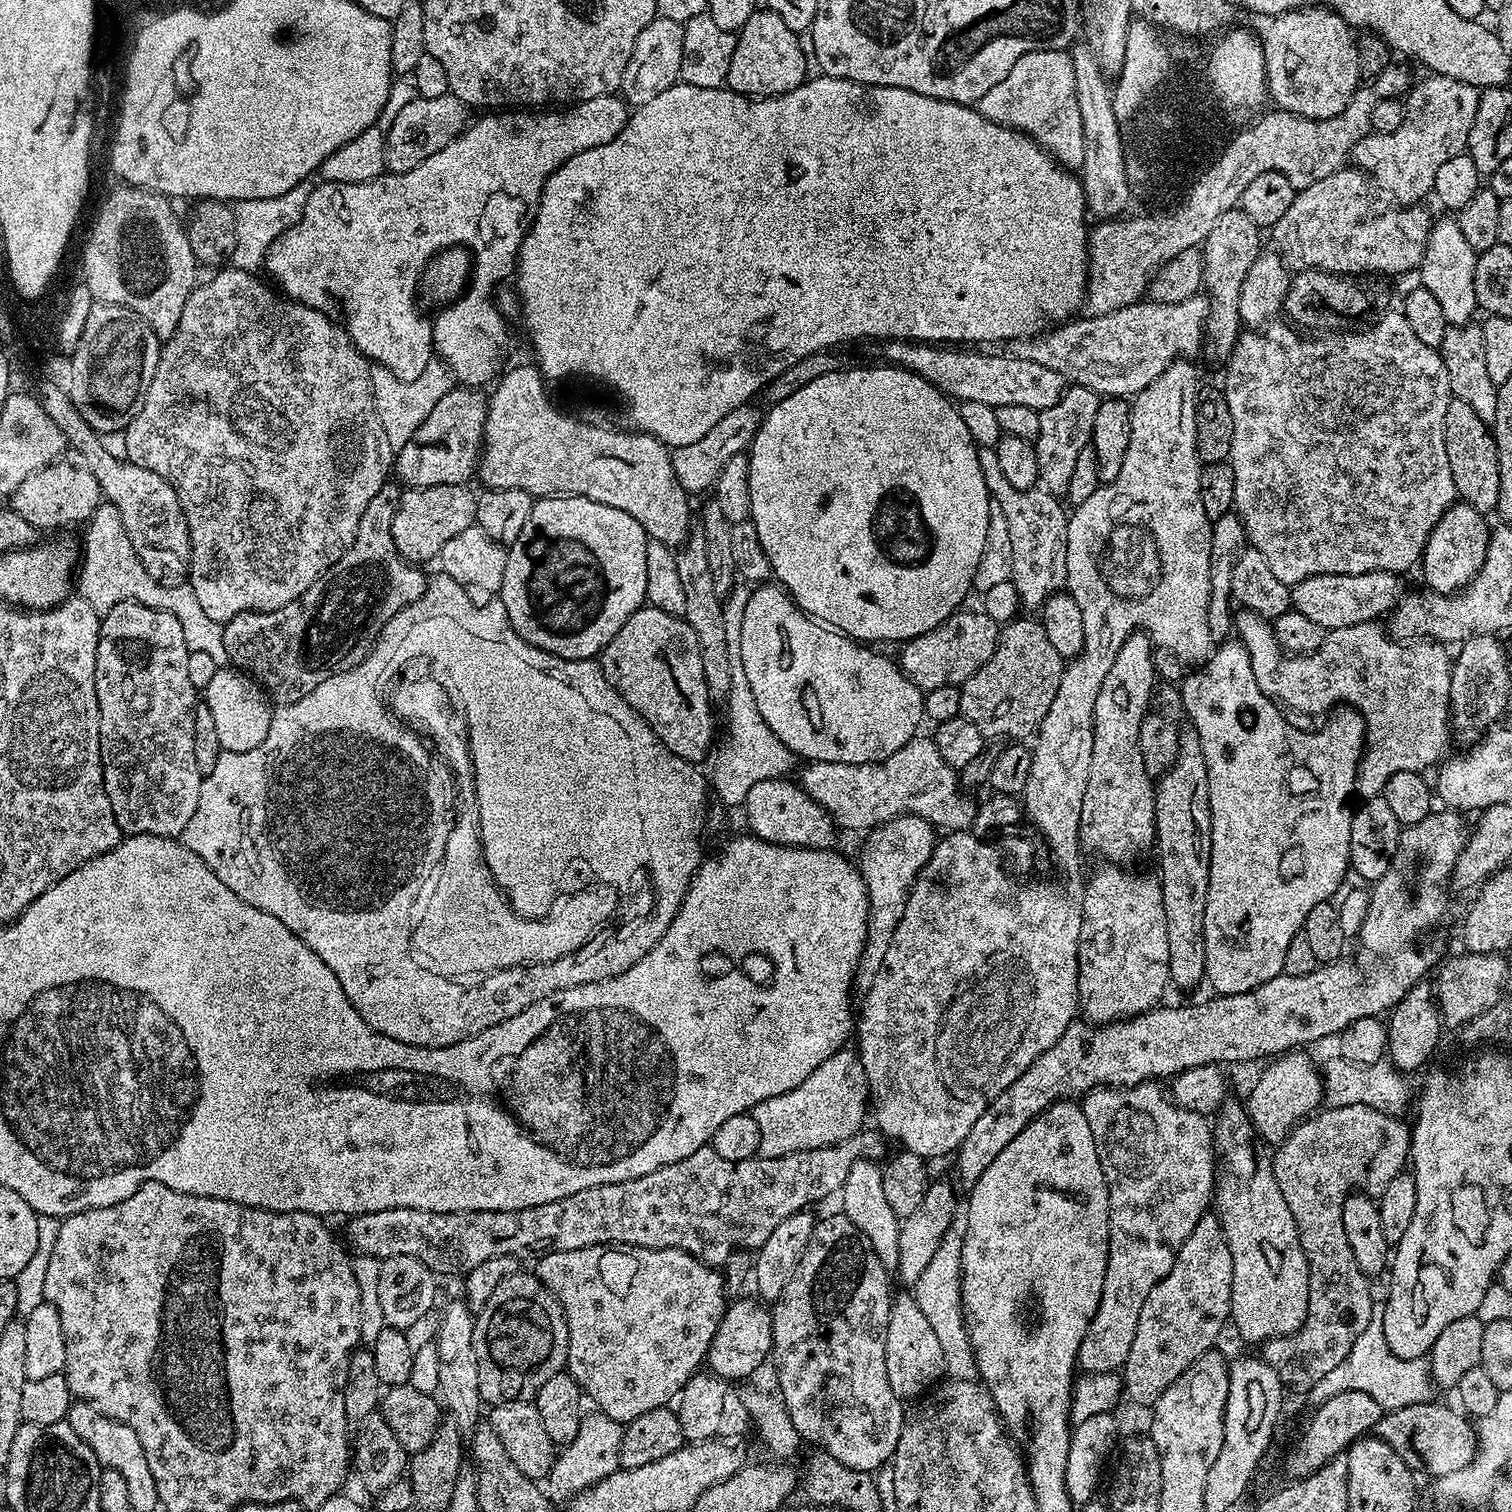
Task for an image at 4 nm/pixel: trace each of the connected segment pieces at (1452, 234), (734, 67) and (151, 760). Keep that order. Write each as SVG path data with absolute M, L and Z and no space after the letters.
M1440 217L1433 223L1428 236L1423 262L1418 269L1421 285L1430 290L1438 299L1447 325L1463 326L1469 323L1477 313L1477 295L1474 293L1474 270L1477 266L1477 253L1470 242L1462 235L1457 219Z
M758 10L748 19L746 26L740 28L736 37L734 58L730 62L726 84L732 91L743 96L781 96L804 83L806 68L806 57L797 32L790 30L790 26L786 26L778 14Z
M127 600L114 610L103 613L98 638L98 654L96 655L96 697L100 711L100 761L104 775L106 798L110 798L110 810L114 810L114 818L118 822L124 836L171 836L183 837L190 818L194 818L194 810L198 810L198 794L202 779L198 770L198 762L194 759L194 714L198 703L198 690L190 684L189 667L187 666L188 648L183 637L182 622L174 618L174 614L138 604L135 600Z

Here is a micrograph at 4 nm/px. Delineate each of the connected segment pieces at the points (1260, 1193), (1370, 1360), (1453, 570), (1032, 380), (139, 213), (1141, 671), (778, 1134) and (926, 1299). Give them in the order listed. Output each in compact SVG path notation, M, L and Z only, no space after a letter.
M1232 1098L1225 1099L1214 1116L1214 1147L1218 1157L1218 1179L1214 1189L1214 1212L1220 1222L1220 1229L1224 1231L1226 1246L1230 1246L1230 1262L1232 1263L1232 1314L1231 1323L1236 1323L1236 1332L1248 1344L1263 1345L1265 1340L1277 1340L1280 1336L1290 1336L1298 1331L1306 1322L1308 1313L1308 1256L1302 1250L1302 1242L1298 1234L1298 1226L1294 1222L1294 1214L1290 1214L1290 1206L1286 1206L1286 1197L1278 1186L1278 1178L1274 1178L1271 1159L1256 1149L1258 1133L1252 1126L1252 1118L1248 1115L1247 1107Z
M1373 1309L1369 1325L1358 1334L1350 1354L1320 1378L1308 1393L1308 1399L1318 1406L1328 1401L1334 1394L1345 1393L1346 1390L1359 1390L1369 1394L1385 1411L1400 1409L1402 1406L1427 1403L1430 1392L1434 1390L1431 1372L1425 1359L1406 1360L1394 1355L1386 1345L1384 1330L1384 1313L1381 1309Z
M1463 502L1451 504L1442 514L1438 526L1430 530L1422 557L1424 580L1429 589L1450 596L1453 592L1464 589L1466 585L1482 570L1486 562L1486 550L1490 535L1485 513L1474 510L1474 506Z
M885 340L879 348L888 359L885 361L918 374L956 402L982 402L994 409L998 406L1030 406L1042 413L1060 400L1066 387L1066 378L1058 370L1009 354L991 356L979 350L949 350L944 346L907 340Z
M121 183L119 187L105 198L88 232L88 241L84 244L82 283L90 290L93 301L134 310L152 327L161 341L166 341L178 330L182 306L186 306L190 294L198 287L198 263L188 241L185 225L182 222L180 225L169 197L162 192L151 192L149 188L135 188L133 184Z
M1134 631L1122 642L1118 658L1110 665L1106 678L1102 678L1102 690L1094 702L1094 754L1090 758L1090 778L1086 782L1086 794L1082 794L1082 818L1080 819L1080 846L1086 853L1097 852L1104 862L1116 866L1128 866L1147 848L1156 842L1156 797L1150 774L1142 762L1142 750L1138 746L1138 730L1142 718L1148 715L1152 704L1152 689L1158 677L1152 661L1154 645L1146 632Z
M845 1046L830 1058L826 1058L826 1062L822 1062L822 1066L818 1066L818 1070L814 1070L814 1074L806 1078L806 1082L794 1086L794 1090L786 1094L778 1094L774 1098L766 1098L761 1104L751 1109L750 1114L758 1122L760 1156L785 1156L791 1152L841 1144L843 1140L865 1127L864 1111L869 1111L870 1108L868 1079L859 1055L853 1049L851 1052L850 1049L851 1047Z
M953 1226L942 1238L934 1258L930 1258L926 1270L922 1270L922 1278L914 1286L914 1297L921 1307L922 1313L930 1322L935 1337L939 1339L939 1345L945 1354L945 1366L947 1375L953 1380L976 1380L976 1359L970 1346L968 1328L964 1324L964 1307L962 1306L962 1286L960 1275L962 1274L962 1242L964 1233L959 1227Z

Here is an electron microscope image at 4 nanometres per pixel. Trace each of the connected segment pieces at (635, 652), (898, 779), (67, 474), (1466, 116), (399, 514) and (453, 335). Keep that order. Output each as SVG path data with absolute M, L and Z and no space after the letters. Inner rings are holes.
M642 606L614 634L614 638L604 647L599 657L606 678L614 690L652 727L654 734L688 764L699 765L700 760L713 751L712 739L716 736L716 720L712 717L714 702L706 686L706 674L702 674L702 654L698 646L698 636L684 619L671 616L651 606Z
M924 734L913 736L902 750L894 750L890 758L881 760L878 764L842 764L840 762L808 762L803 765L798 783L814 802L821 804L832 816L832 821L841 829L849 828L852 832L863 833L865 830L877 828L893 820L895 816L920 816L933 826L944 830L968 830L975 822L977 805L959 796L958 772L938 754L935 739L924 737Z
M73 450L65 451L59 460L30 474L30 478L26 478L10 497L10 507L22 514L22 518L26 518L26 522L30 522L30 526L37 530L68 530L71 524L83 525L101 502L101 491L93 471L89 469L82 454Z
M1435 74L1425 75L1425 80L1421 84L1416 85L1416 83L1409 89L1407 96L1405 97L1405 108L1404 108L1404 118L1402 124L1394 131L1388 132L1371 132L1359 140L1352 148L1350 153L1353 163L1365 173L1368 173L1373 181L1376 181L1388 192L1390 192L1397 200L1395 200L1399 205L1402 206L1414 206L1417 205L1426 194L1431 193L1432 186L1434 184L1434 177L1438 174L1439 167L1447 161L1447 159L1454 156L1461 155L1465 148L1467 147L1470 126L1473 125L1474 116L1477 113L1477 102L1479 100L1479 89L1474 88L1467 84L1466 82L1458 82L1458 78L1446 78L1445 76L1437 76Z
M439 484L401 491L396 513L392 515L392 547L413 566L435 561L450 538L476 523L476 497L464 484Z
M470 278L463 294L441 310L432 320L433 351L444 360L459 385L475 389L491 385L507 365L510 346L507 321L495 299L484 296L484 288L476 288L475 280Z

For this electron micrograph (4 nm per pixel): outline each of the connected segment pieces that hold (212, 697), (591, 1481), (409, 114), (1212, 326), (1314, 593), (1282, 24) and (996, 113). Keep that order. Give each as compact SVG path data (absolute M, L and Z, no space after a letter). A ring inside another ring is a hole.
M220 666L204 690L204 702L210 706L223 751L245 753L260 745L269 733L273 713L271 703L261 686L239 669Z
M591 1411L581 1417L577 1437L561 1449L545 1479L545 1493L554 1504L567 1503L577 1493L591 1488L602 1478L619 1471L623 1425L610 1419L604 1412Z
M454 95L442 98L426 98L416 96L411 98L396 112L392 125L386 128L386 143L384 145L384 162L389 173L409 172L414 170L430 154L438 154L442 146L446 146L458 133L464 131L469 123L469 109Z
M1239 206L1227 210L1211 228L1202 245L1204 258L1203 291L1209 300L1209 312L1204 327L1204 352L1212 360L1227 361L1240 339L1242 323L1239 316L1239 292L1247 271L1262 251L1262 230Z
M1384 571L1358 575L1308 576L1302 582L1293 585L1292 608L1306 618L1313 619L1325 630L1371 623L1395 608L1404 592L1400 580L1401 577L1397 573Z
M1295 8L1267 21L1262 35L1264 46L1264 73L1268 79L1267 95L1275 107L1283 112L1293 112L1302 118L1325 120L1346 110L1350 98L1361 87L1362 77L1356 49L1357 33L1337 12L1328 8Z
M1038 50L1018 58L998 86L986 90L978 111L990 122L1024 132L1069 170L1079 170L1084 157L1084 127L1078 111L1074 62L1064 50Z

